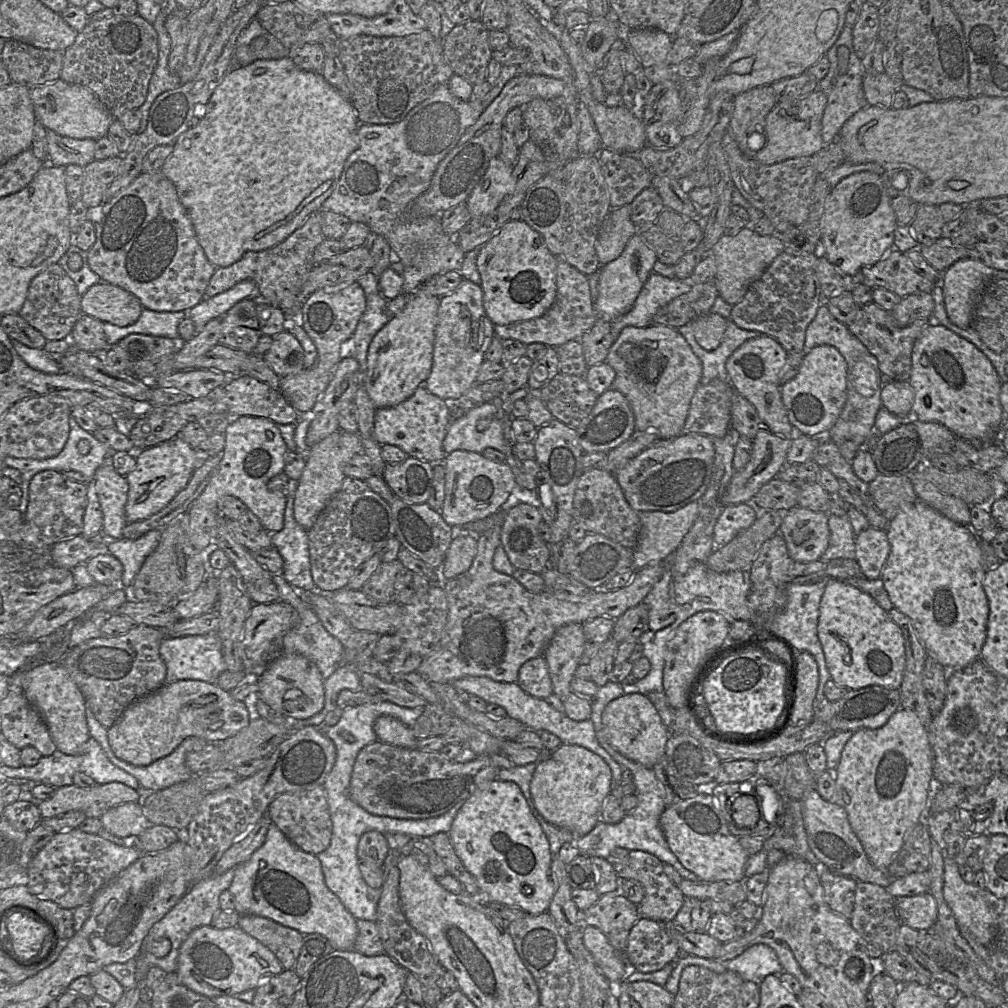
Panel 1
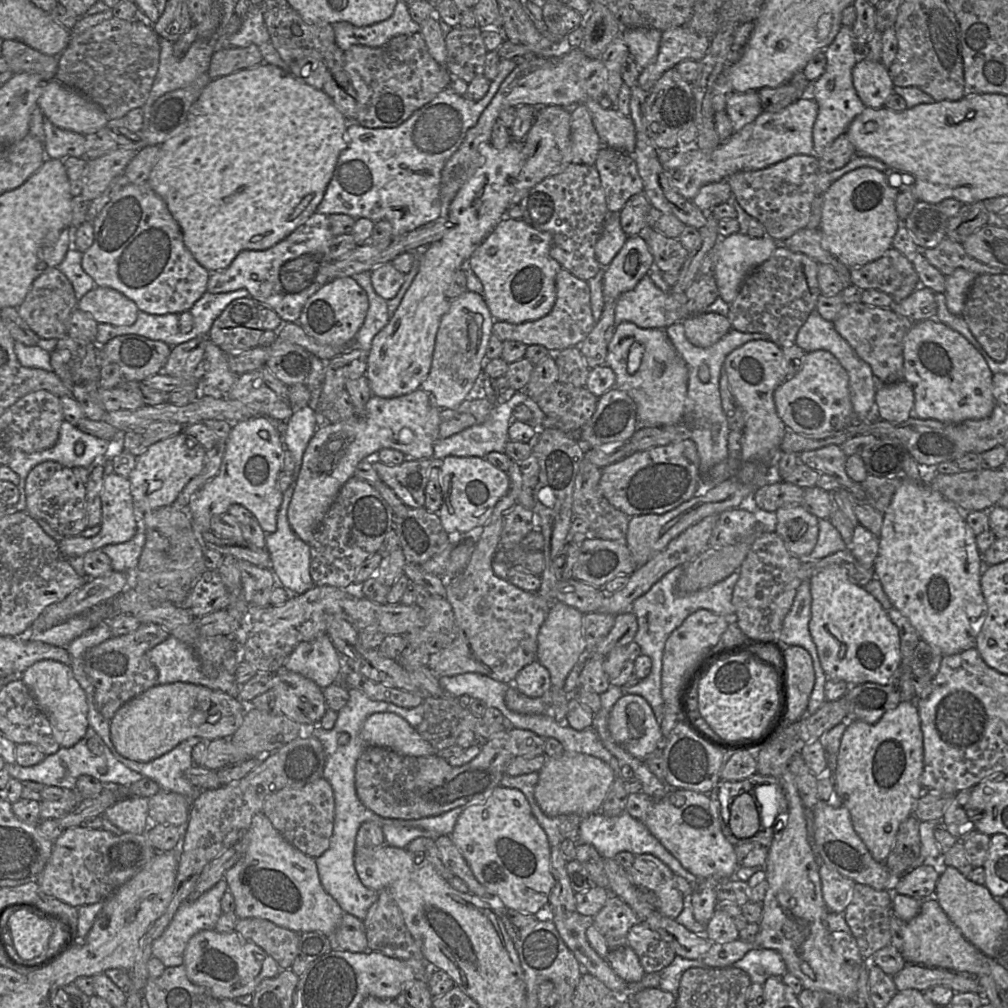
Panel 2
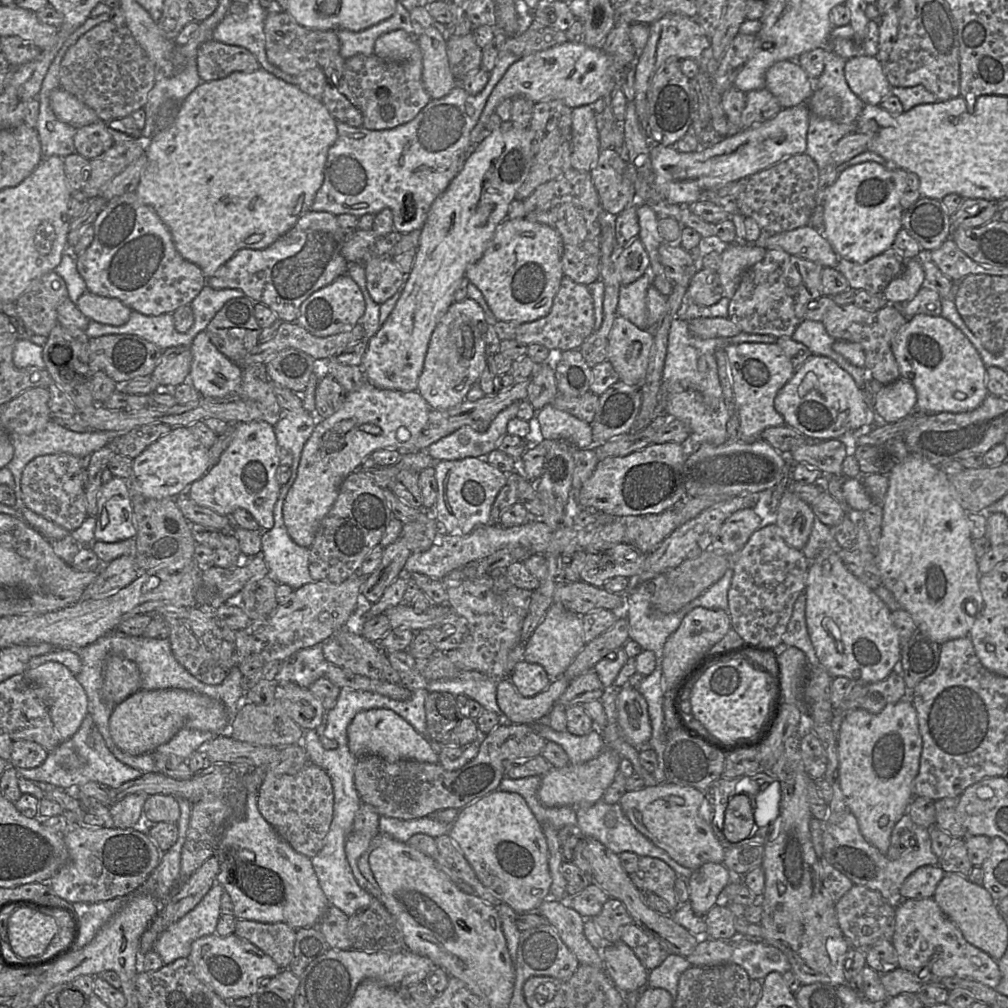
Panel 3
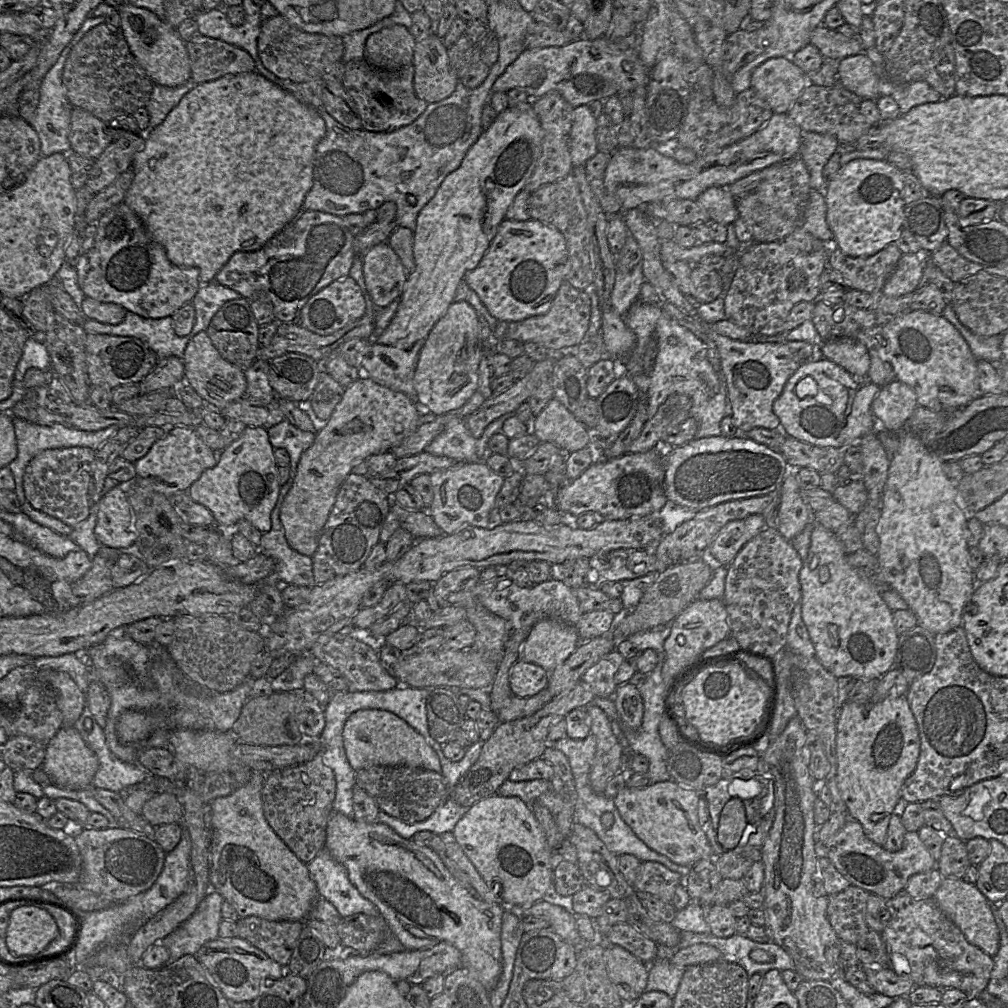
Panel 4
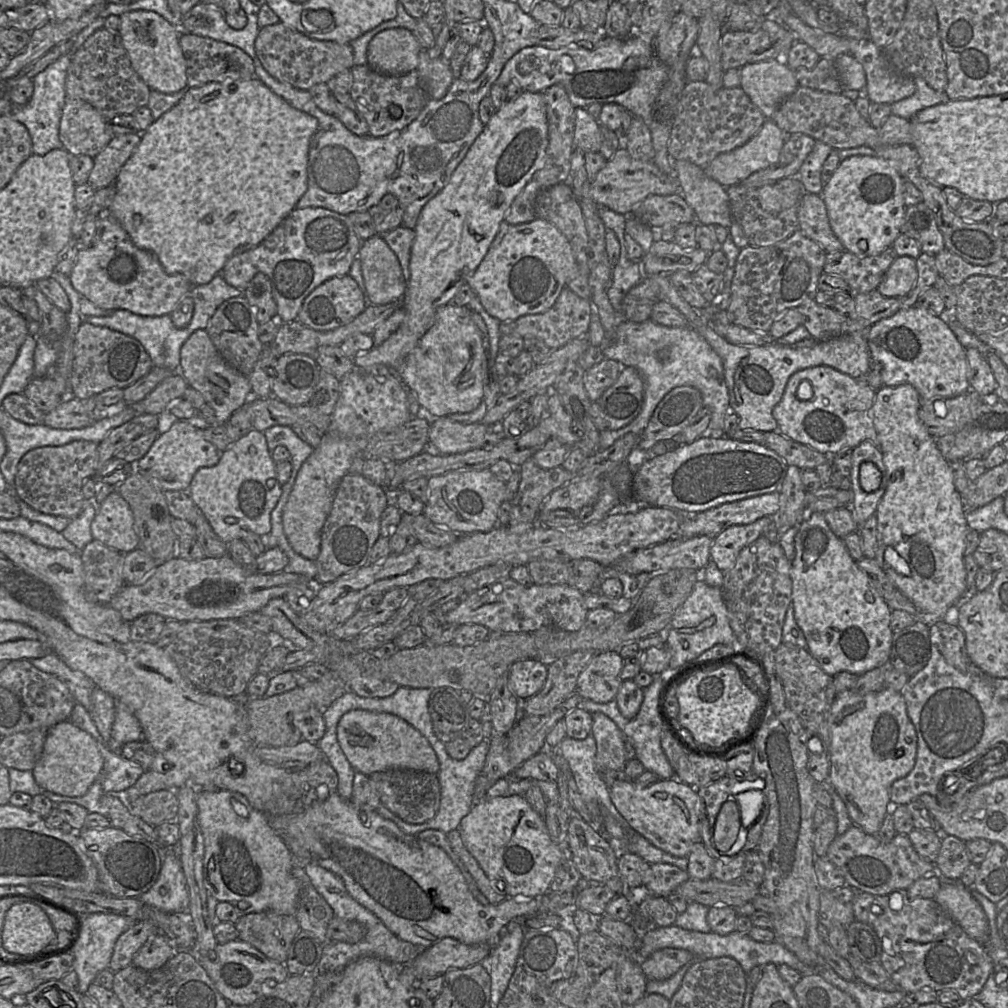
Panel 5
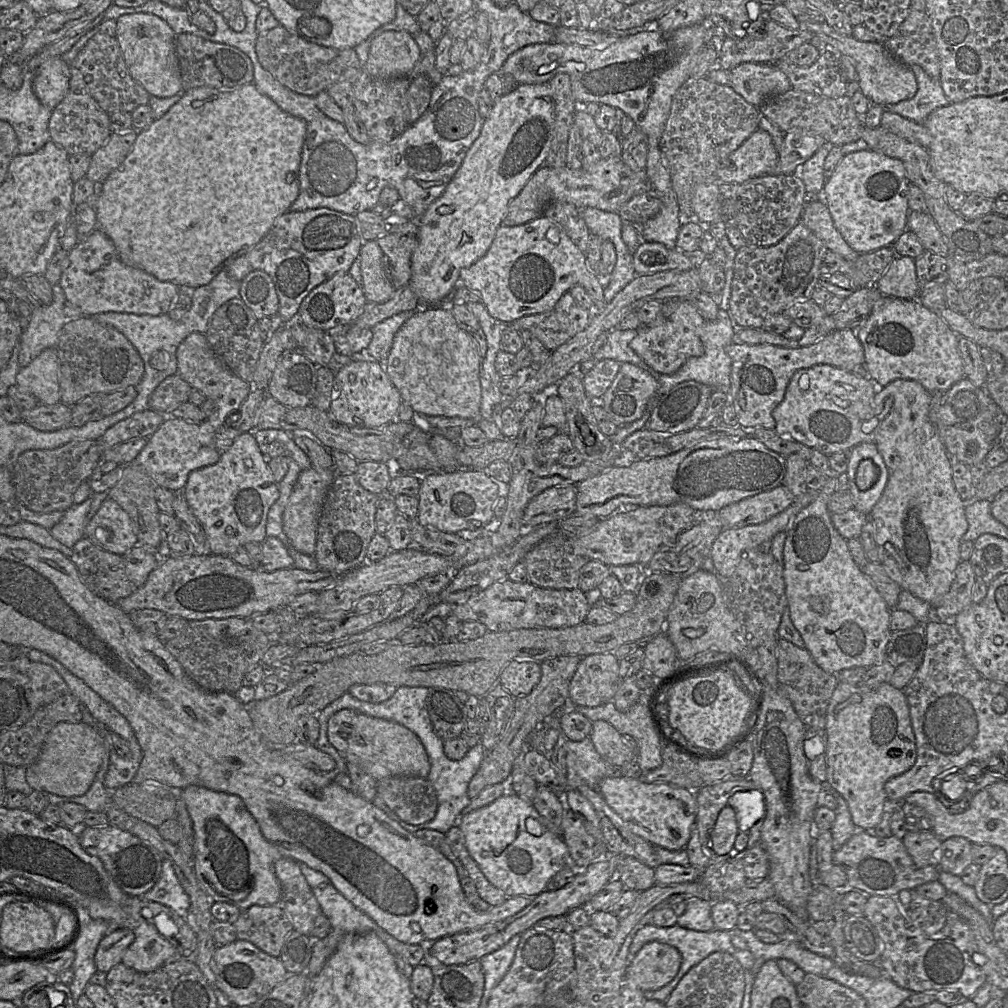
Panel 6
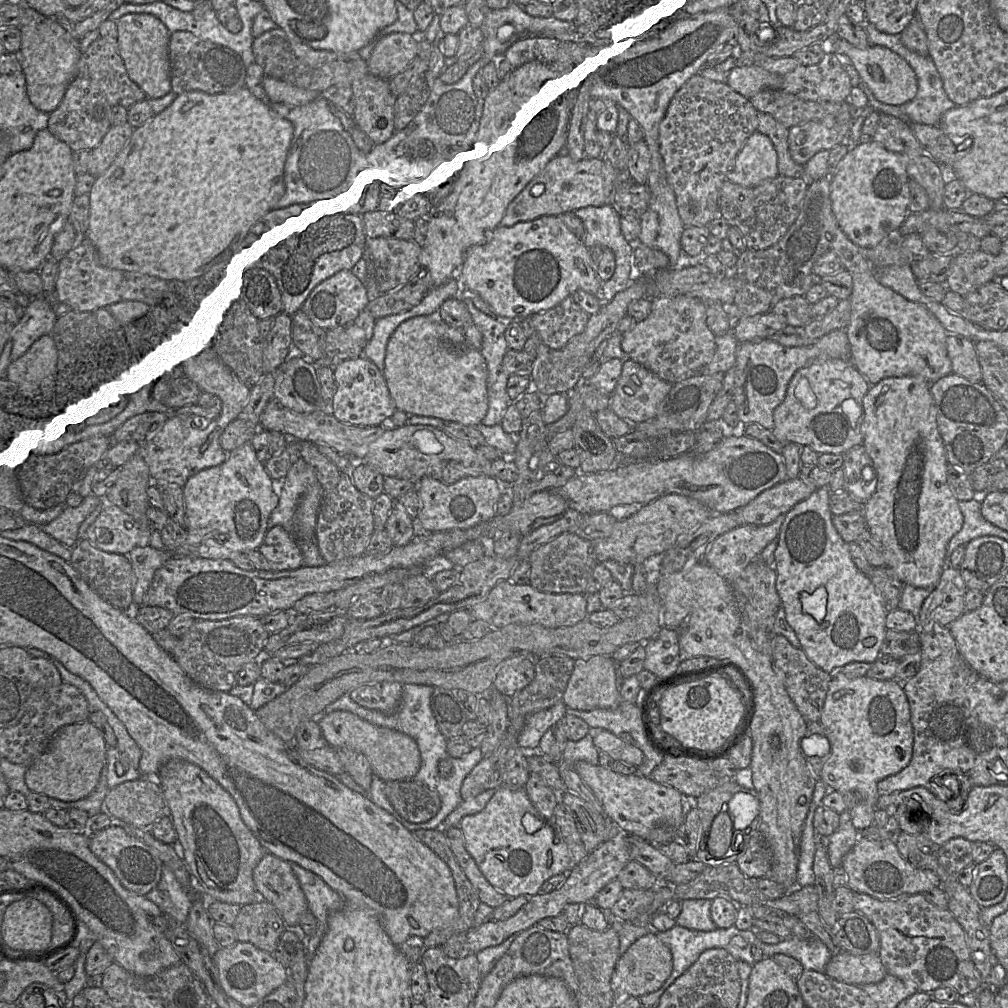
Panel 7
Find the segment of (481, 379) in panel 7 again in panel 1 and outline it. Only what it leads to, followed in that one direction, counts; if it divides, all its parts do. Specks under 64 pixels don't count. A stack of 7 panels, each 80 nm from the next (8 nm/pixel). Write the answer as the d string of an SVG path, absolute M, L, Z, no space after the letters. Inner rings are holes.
M463 279L453 292L440 298L432 368L424 386L443 400L462 397L477 382L485 352L495 336L494 324L484 309L483 296L481 285Z

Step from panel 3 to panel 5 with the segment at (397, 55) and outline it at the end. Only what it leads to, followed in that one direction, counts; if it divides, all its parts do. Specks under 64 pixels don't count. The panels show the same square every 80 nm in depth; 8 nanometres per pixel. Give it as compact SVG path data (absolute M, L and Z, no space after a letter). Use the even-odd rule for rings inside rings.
M390 28L376 34L369 42L367 65L374 71L400 76L418 67L421 47L406 28Z

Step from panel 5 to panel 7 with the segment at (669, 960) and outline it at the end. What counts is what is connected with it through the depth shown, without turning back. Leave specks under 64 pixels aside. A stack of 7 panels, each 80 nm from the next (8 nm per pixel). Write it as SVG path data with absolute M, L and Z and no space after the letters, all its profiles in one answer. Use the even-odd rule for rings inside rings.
M648 933L637 939L629 949L620 956L611 978L611 988L615 996L615 1006L618 999L629 996L637 998L656 992L671 975L673 958L671 950L656 936Z

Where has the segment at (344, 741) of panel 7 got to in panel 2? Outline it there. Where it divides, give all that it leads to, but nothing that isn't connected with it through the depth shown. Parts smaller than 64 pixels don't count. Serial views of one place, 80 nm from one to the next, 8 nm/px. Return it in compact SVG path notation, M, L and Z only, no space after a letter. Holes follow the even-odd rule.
M392 712L370 715L363 723L361 737L367 746L385 747L403 755L436 754L429 741L422 738L405 719Z

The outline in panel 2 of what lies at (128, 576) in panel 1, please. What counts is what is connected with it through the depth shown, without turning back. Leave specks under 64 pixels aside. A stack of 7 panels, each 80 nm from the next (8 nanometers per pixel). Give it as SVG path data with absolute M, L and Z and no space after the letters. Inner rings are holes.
M139 520L139 530L133 538L124 543L106 545L101 551L110 558L112 570L132 575L144 544L145 534Z

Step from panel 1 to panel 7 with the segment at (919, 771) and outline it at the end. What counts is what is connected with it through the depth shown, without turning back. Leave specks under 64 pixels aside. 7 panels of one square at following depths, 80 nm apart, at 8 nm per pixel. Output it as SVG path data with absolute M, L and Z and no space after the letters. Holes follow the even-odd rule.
M842 671L832 675L819 722L830 744L830 752L819 779L830 789L856 793L858 803L850 810L852 824L859 831L873 823L880 792L877 783L905 768L913 753L910 706L901 683L867 676L848 677Z

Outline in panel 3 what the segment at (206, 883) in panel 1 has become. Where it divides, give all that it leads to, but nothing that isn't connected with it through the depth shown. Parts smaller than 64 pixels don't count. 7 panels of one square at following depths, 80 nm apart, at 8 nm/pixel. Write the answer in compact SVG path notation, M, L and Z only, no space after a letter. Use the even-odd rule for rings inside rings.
M216 882L191 911L160 934L153 949L165 965L187 958L195 940L216 933L223 893L223 886Z

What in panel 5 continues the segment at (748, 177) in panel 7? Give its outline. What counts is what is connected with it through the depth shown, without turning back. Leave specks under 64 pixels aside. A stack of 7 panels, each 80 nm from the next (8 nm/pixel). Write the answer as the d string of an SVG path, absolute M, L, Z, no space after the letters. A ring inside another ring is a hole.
M766 119L759 131L743 145L719 154L703 168L706 175L724 187L740 184L751 174L775 164L785 142L787 133L782 131L774 121Z

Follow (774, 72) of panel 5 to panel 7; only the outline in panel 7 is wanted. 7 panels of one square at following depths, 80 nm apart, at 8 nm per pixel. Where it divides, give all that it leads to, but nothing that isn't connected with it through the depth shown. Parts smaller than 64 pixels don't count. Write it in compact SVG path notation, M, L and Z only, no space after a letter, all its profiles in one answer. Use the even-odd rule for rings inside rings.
M753 64L735 66L724 73L727 73L725 83L746 99L765 89L780 90L782 85L778 74Z

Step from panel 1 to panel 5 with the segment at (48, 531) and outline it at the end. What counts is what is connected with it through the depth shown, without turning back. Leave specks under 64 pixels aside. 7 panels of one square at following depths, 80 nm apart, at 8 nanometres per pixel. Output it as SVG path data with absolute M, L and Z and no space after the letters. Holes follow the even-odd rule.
M77 440L70 442L68 444L65 444L63 446L45 446L45 447L39 447L35 448L33 450L28 451L20 460L18 467L17 467L17 473L15 475L15 488L16 488L16 494L17 496L25 502L28 506L30 506L32 509L37 510L39 512L42 512L44 514L48 515L54 515L54 516L63 516L70 520L77 517L80 512L83 509L83 506L86 502L89 502L91 500L85 500L82 494L82 485L84 483L84 480L95 477L95 463L96 463L96 457L97 457L97 445L94 442L86 441L86 440Z

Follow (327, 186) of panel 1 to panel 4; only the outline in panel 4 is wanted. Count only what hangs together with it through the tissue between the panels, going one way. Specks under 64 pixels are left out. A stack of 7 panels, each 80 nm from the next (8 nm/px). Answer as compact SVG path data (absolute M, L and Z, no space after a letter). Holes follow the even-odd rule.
M257 71L227 75L198 84L182 97L161 124L145 132L145 145L133 158L130 169L134 177L123 203L139 217L151 238L163 246L172 264L183 268L198 268L199 282L202 285L207 284L215 279L217 273L235 252L259 250L303 210L303 201L313 184L313 159L316 146L325 135L325 121L315 108L302 103L293 94Z

